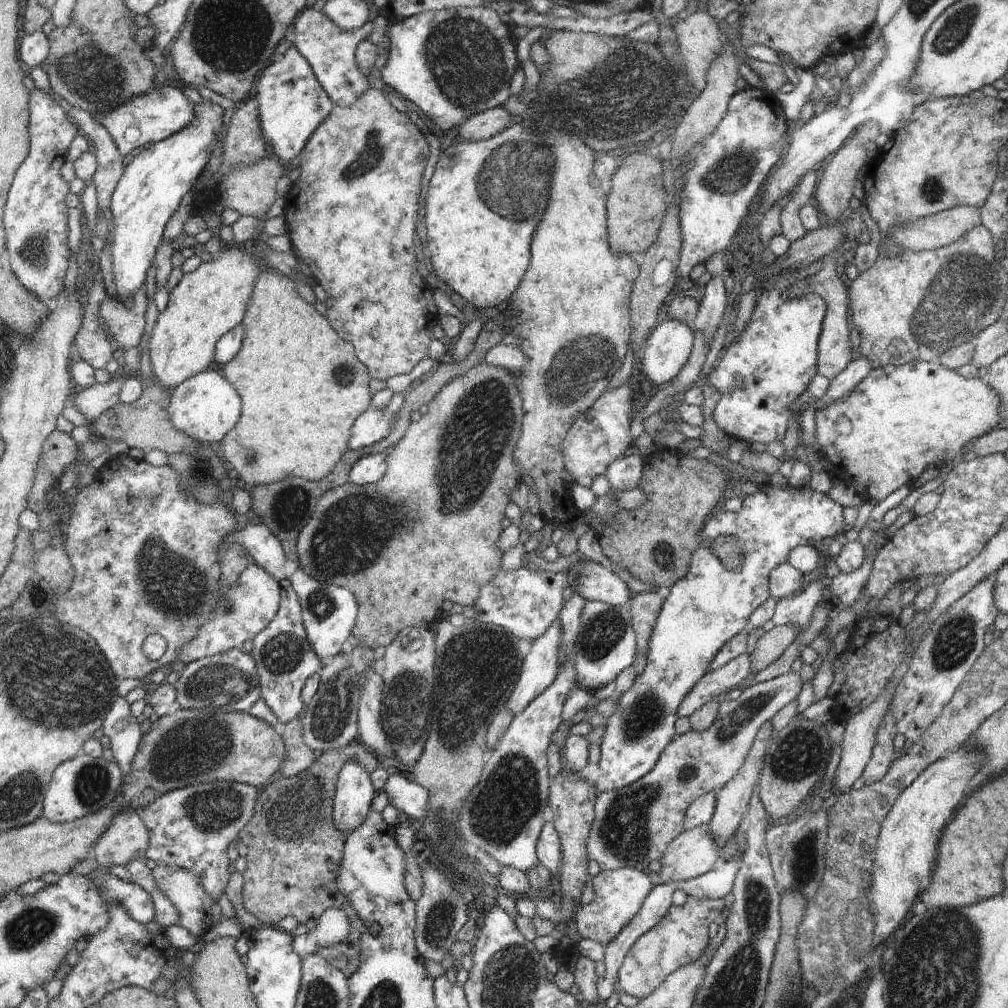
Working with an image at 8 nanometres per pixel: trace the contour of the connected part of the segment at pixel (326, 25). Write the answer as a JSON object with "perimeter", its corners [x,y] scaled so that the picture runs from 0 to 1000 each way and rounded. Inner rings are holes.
{"perimeter":[[[305,7],[296,16],[296,22],[292,24],[291,46],[304,58],[312,75],[330,103],[349,105],[366,88],[364,76],[356,70],[353,63],[352,49],[361,38],[366,38],[369,28],[371,24],[366,21],[355,30],[339,31],[327,18],[323,18],[319,12],[310,7]]]}

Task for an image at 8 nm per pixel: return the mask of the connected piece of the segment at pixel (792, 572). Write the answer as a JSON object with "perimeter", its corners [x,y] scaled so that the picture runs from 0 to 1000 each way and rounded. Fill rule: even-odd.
{"perimeter":[[[778,559],[770,562],[764,567],[761,579],[763,581],[764,591],[773,596],[798,585],[800,576],[798,576],[798,569],[796,567],[790,565],[783,559]]]}

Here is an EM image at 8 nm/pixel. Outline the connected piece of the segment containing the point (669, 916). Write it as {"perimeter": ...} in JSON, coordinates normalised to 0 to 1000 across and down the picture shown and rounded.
{"perimeter":[[[683,889],[679,899],[667,898],[653,919],[633,931],[625,940],[613,962],[613,978],[620,986],[640,990],[652,982],[667,964],[692,952],[704,938],[703,919],[715,910],[718,898],[716,892],[692,893],[688,889]]]}

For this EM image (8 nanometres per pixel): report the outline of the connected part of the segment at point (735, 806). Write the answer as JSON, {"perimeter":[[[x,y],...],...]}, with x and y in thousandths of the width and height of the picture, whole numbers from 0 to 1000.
{"perimeter":[[[765,714],[758,716],[758,719],[752,724],[752,729],[732,767],[717,782],[709,785],[710,802],[702,818],[702,823],[704,823],[706,831],[708,831],[714,839],[718,839],[719,836],[726,831],[726,828],[731,825],[731,822],[737,818],[741,801],[744,799],[747,789],[750,787],[751,777],[754,774],[754,768],[756,768],[758,748],[760,748],[760,744],[762,744],[768,726],[769,724]]]}

